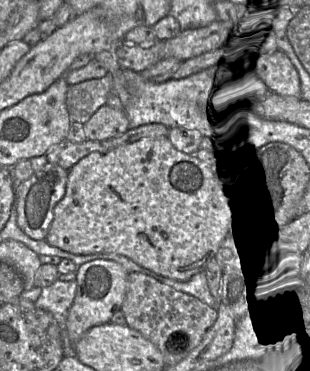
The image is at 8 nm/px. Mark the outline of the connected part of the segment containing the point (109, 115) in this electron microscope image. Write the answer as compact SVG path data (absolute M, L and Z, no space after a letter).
M104 104L84 124L84 128L87 139L106 140L124 134L130 129L130 124L125 110Z

